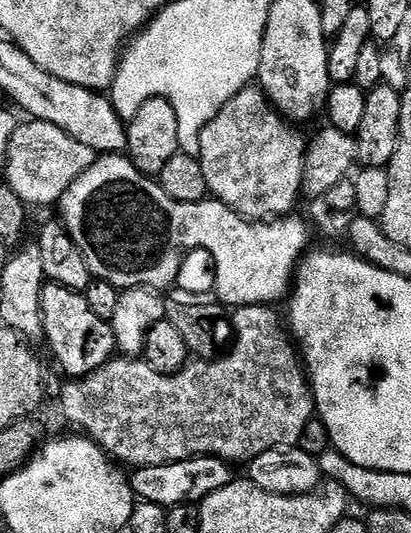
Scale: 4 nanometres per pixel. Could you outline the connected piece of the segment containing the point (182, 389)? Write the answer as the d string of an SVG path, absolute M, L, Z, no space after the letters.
M270 305L262 306L236 306L231 318L231 326L235 329L235 343L231 346L228 354L220 353L210 360L191 360L181 370L176 370L173 374L162 374L157 372L149 363L136 360L131 356L116 356L110 362L106 362L101 368L97 368L93 373L86 374L83 378L72 378L64 381L63 391L59 394L59 406L63 409L63 414L76 426L76 431L82 432L92 442L98 444L105 453L116 463L124 467L138 468L141 466L160 466L166 462L180 462L190 458L200 456L210 456L213 458L223 458L225 461L238 464L250 463L252 458L261 456L261 452L277 450L280 446L293 446L301 440L301 434L305 431L305 426L316 417L315 395L311 393L311 384L307 376L304 363L297 353L297 347L288 331L285 329L284 319Z

